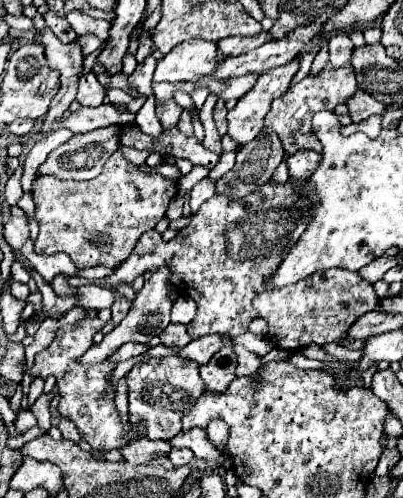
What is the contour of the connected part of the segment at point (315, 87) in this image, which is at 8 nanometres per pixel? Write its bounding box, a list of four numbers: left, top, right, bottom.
[264,64,358,154]

